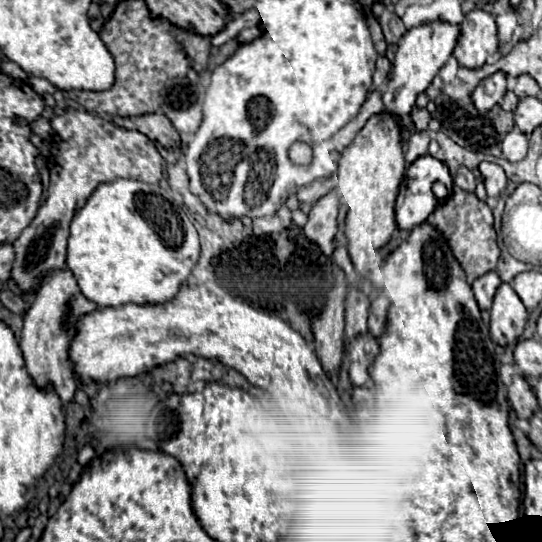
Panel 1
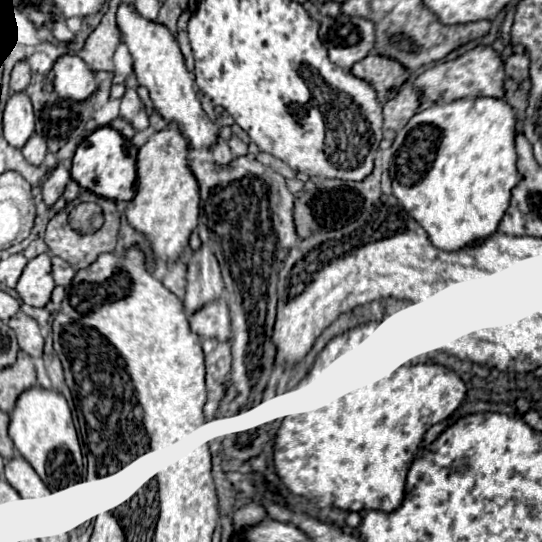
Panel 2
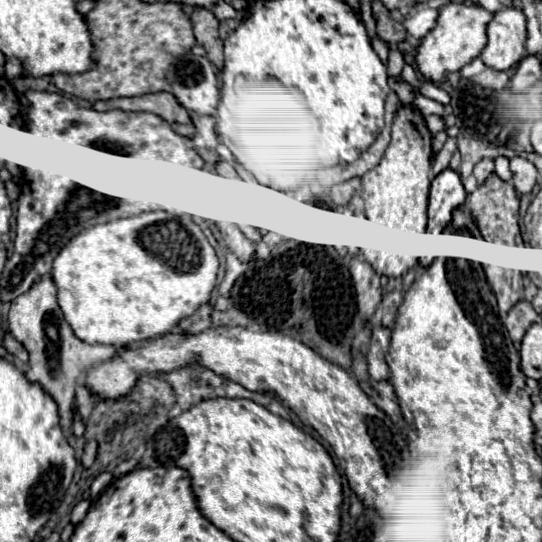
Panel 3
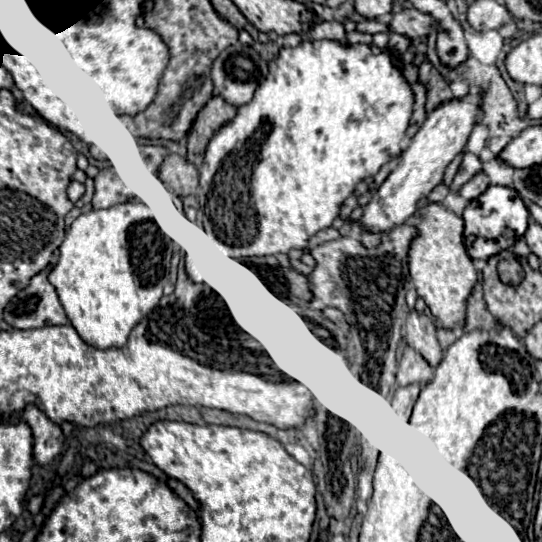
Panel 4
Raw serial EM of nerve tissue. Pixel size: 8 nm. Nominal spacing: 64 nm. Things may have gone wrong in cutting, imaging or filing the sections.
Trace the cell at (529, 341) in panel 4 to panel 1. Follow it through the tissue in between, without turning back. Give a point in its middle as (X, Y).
(485, 289)

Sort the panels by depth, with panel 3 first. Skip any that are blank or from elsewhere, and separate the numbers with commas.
3, 1, 2, 4

